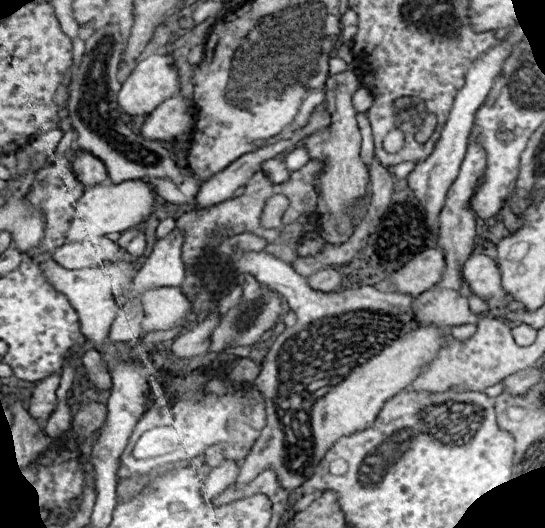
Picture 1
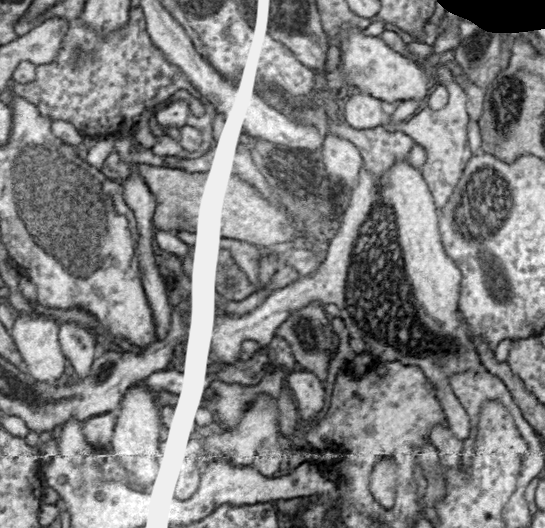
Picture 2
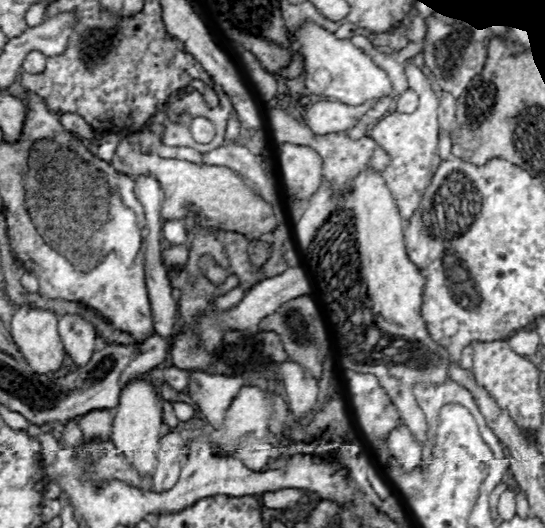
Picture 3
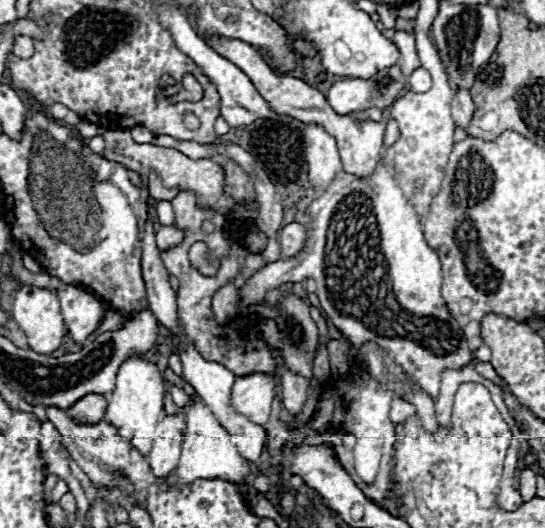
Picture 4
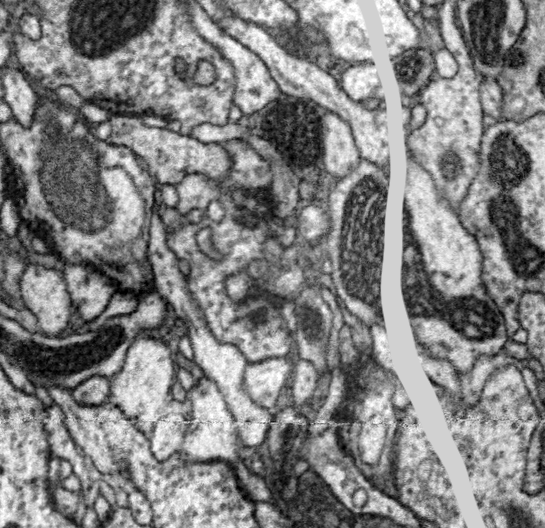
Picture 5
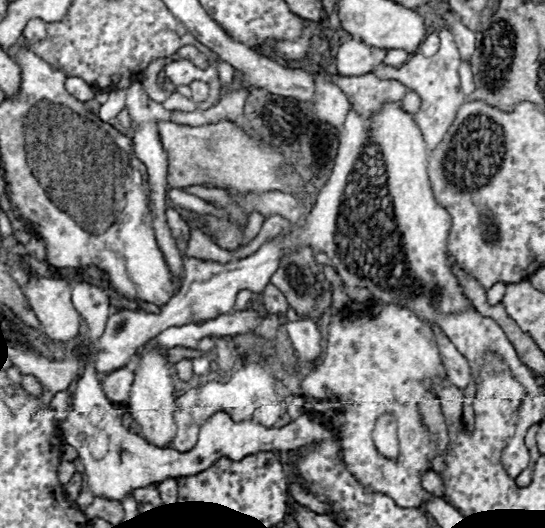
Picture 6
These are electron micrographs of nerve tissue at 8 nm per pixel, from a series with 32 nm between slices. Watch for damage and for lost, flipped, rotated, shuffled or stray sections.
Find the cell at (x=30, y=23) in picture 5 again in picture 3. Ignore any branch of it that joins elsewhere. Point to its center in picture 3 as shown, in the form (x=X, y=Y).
(x=36, y=62)

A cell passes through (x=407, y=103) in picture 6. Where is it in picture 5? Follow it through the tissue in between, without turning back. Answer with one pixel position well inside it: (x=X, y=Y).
(x=419, y=113)

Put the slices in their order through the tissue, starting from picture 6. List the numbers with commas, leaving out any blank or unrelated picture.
6, 2, 3, 1, 4, 5

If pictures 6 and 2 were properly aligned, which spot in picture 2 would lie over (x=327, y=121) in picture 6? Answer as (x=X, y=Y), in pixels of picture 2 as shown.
(x=338, y=173)

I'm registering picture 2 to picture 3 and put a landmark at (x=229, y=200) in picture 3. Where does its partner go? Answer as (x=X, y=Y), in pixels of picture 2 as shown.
(x=238, y=210)

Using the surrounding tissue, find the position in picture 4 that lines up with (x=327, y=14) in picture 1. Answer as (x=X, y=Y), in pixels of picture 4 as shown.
(x=48, y=129)

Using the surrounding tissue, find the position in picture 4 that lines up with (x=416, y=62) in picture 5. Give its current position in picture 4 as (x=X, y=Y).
(x=389, y=79)

